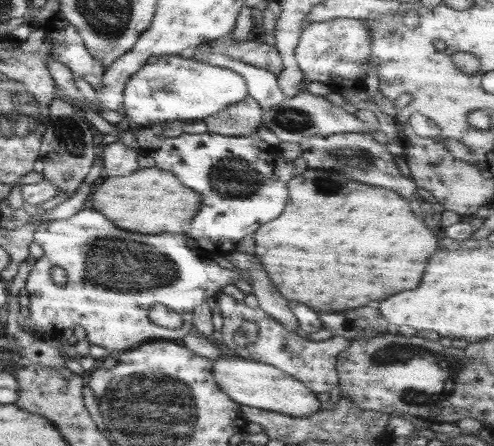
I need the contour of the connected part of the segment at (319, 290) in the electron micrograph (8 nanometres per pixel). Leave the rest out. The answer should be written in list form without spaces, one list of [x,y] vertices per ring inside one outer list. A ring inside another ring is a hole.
[[[321,169],[307,170],[303,172],[301,176],[295,176],[291,182],[289,182],[289,200],[283,208],[283,212],[271,220],[269,224],[263,224],[261,228],[257,228],[257,232],[253,232],[253,238],[255,238],[255,250],[253,254],[257,256],[257,260],[265,266],[263,270],[267,272],[267,276],[271,278],[273,286],[277,288],[277,292],[287,298],[287,300],[293,300],[293,302],[301,302],[309,308],[313,308],[313,312],[317,314],[327,314],[327,312],[339,312],[339,310],[349,310],[349,308],[359,308],[359,306],[365,306],[367,302],[371,300],[383,300],[385,296],[391,296],[395,292],[401,292],[401,290],[409,290],[409,288],[415,288],[421,280],[421,274],[423,274],[423,266],[427,262],[427,258],[437,250],[437,240],[439,236],[429,230],[409,208],[409,204],[403,200],[400,194],[395,192],[389,192],[385,188],[371,188],[371,186],[365,186],[361,182],[355,182],[355,180],[345,178],[337,172],[321,172]]]

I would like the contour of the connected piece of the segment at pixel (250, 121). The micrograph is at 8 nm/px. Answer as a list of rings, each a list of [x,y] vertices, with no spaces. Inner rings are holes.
[[[250,97],[229,105],[227,109],[205,118],[203,124],[209,132],[221,136],[247,136],[260,126],[262,108]]]

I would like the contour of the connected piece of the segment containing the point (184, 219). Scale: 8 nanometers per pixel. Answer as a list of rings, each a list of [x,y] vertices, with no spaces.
[[[140,168],[129,176],[105,177],[92,193],[88,198],[89,208],[101,212],[119,230],[137,234],[187,232],[189,220],[199,208],[195,192],[181,186],[169,172],[157,168]]]

